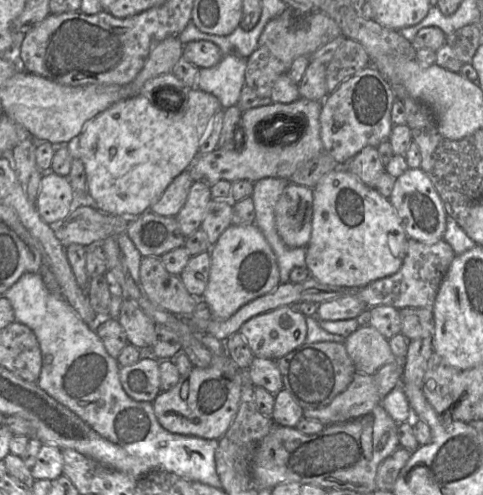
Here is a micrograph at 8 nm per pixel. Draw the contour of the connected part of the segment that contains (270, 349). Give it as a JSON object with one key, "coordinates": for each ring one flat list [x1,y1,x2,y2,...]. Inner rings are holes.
{"coordinates":[[284,305,250,318,239,331,255,357,277,360,306,343,306,316]]}

